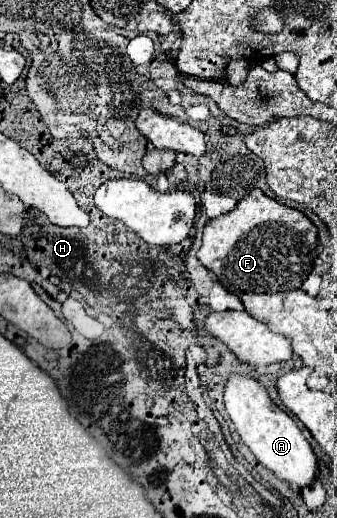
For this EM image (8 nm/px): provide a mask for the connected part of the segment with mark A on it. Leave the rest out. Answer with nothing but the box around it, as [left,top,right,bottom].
[225,373,317,485]

